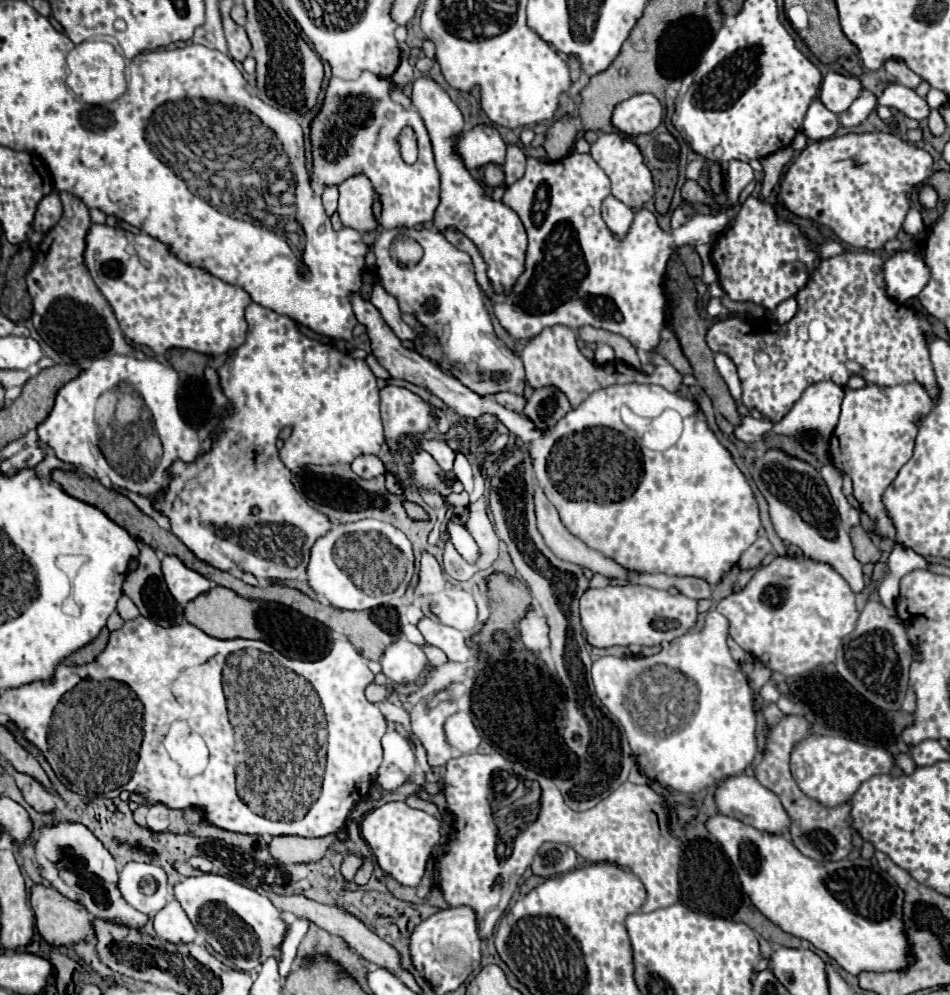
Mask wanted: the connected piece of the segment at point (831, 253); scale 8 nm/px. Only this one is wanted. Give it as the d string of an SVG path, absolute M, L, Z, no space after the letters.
M828 240L828 242L818 242L818 252L820 252L820 256L824 256L824 258L834 258L834 256L846 254L848 250L846 250L840 242Z

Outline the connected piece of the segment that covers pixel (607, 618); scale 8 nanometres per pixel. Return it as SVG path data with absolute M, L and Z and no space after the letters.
M606 586L606 588L588 588L580 598L580 620L586 632L586 640L592 646L608 648L608 646L636 646L652 647L662 642L670 642L682 634L686 634L696 618L698 618L698 602L690 600L684 594L672 596L666 590L656 590L650 586Z

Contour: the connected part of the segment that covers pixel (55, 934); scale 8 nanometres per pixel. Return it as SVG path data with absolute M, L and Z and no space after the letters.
M34 884L30 890L30 904L36 916L36 930L38 934L52 946L70 946L80 940L88 940L94 936L94 930L90 926L90 916L86 908L78 902L72 902L64 898L58 890L48 888L44 884Z

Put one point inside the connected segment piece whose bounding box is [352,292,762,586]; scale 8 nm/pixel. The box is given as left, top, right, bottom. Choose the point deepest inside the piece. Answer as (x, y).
(688, 511)

